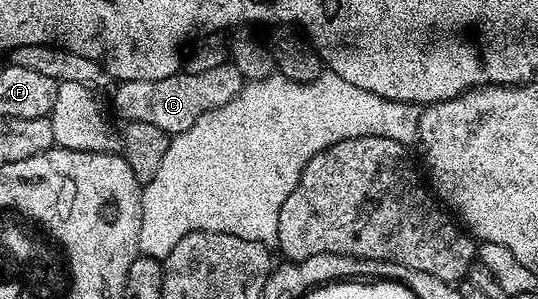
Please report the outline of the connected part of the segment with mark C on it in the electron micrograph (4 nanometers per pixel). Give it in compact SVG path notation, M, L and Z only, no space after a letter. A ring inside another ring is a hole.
M228 60L225 64L217 64L217 68L209 68L209 72L189 74L180 72L165 80L129 80L118 83L115 90L115 110L127 122L154 124L169 136L185 132L205 112L213 108L221 108L221 104L229 104L233 96L241 92L245 80L241 72Z

